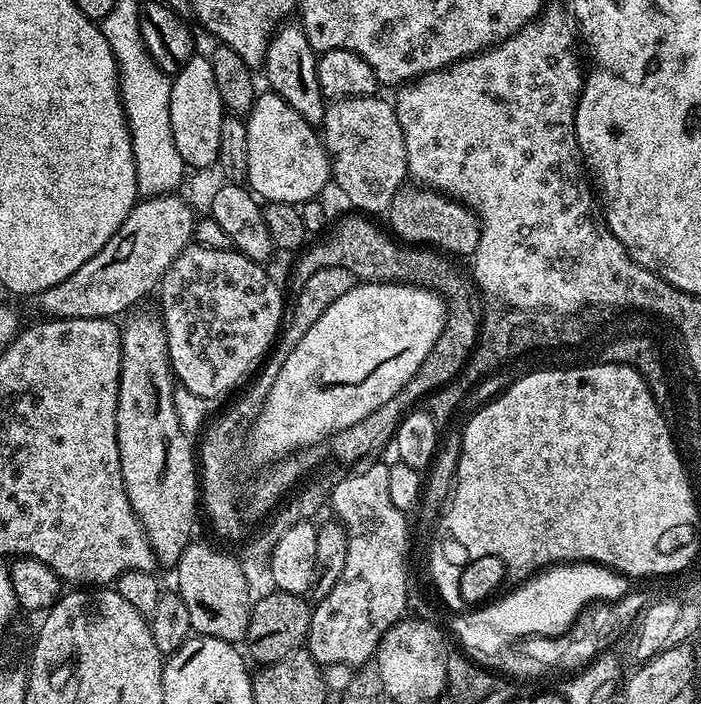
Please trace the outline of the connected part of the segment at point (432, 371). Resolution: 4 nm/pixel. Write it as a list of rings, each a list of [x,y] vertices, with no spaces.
[[[388,230],[376,234],[376,238],[380,254],[394,254],[394,284],[419,284],[425,288],[442,290],[446,297],[448,319],[444,322],[442,334],[438,342],[434,342],[430,354],[426,354],[414,376],[408,380],[412,383],[410,394],[423,401],[437,392],[442,385],[449,384],[464,369],[464,363],[476,347],[476,338],[480,334],[482,320],[478,315],[478,309],[482,304],[482,293],[472,279],[471,271],[467,267],[459,268],[456,265],[459,263],[453,257],[427,246],[403,243]]]

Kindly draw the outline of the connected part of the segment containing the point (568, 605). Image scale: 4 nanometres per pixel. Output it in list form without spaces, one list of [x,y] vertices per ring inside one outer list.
[[[554,564],[535,576],[485,603],[484,620],[500,632],[520,632],[523,636],[556,636],[575,622],[585,606],[622,598],[630,590],[629,577],[601,564]]]

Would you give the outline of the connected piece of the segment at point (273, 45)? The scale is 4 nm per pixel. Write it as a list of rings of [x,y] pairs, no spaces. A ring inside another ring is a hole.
[[[284,22],[272,34],[262,69],[263,75],[268,75],[267,87],[294,106],[294,110],[298,110],[298,114],[302,114],[306,122],[313,126],[323,125],[326,107],[326,97],[318,86],[317,55],[303,27],[296,22]]]

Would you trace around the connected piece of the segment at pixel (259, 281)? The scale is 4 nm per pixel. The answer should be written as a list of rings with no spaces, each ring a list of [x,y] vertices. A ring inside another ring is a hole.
[[[195,242],[174,258],[170,270],[166,270],[160,279],[158,312],[163,317],[168,335],[172,375],[179,387],[190,394],[198,394],[206,401],[215,402],[219,396],[234,391],[236,387],[239,389],[257,371],[258,365],[275,345],[286,316],[286,300],[284,304],[279,286],[268,277],[264,268],[267,267],[263,263],[232,248],[207,248]]]

